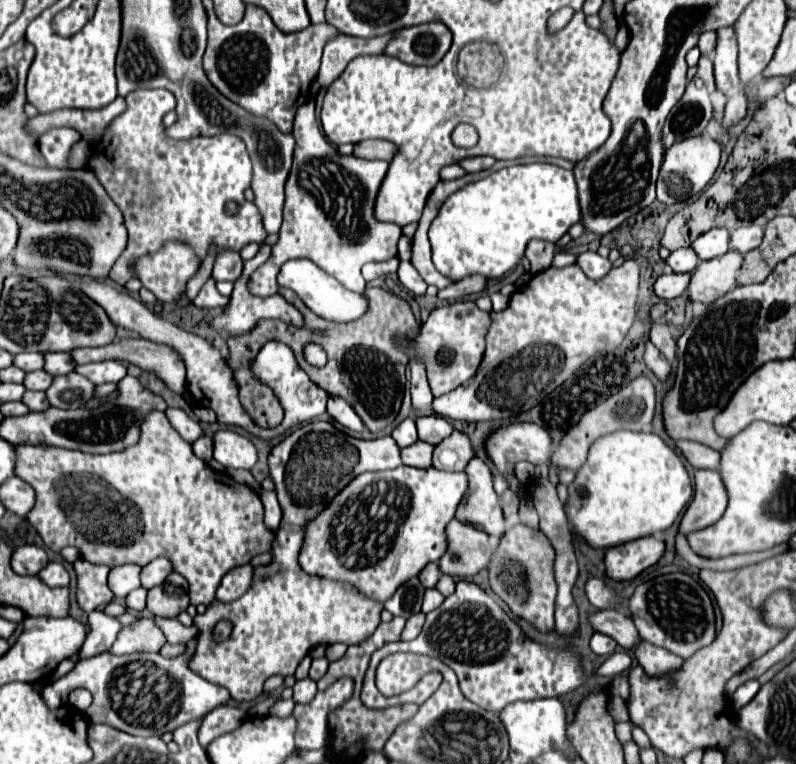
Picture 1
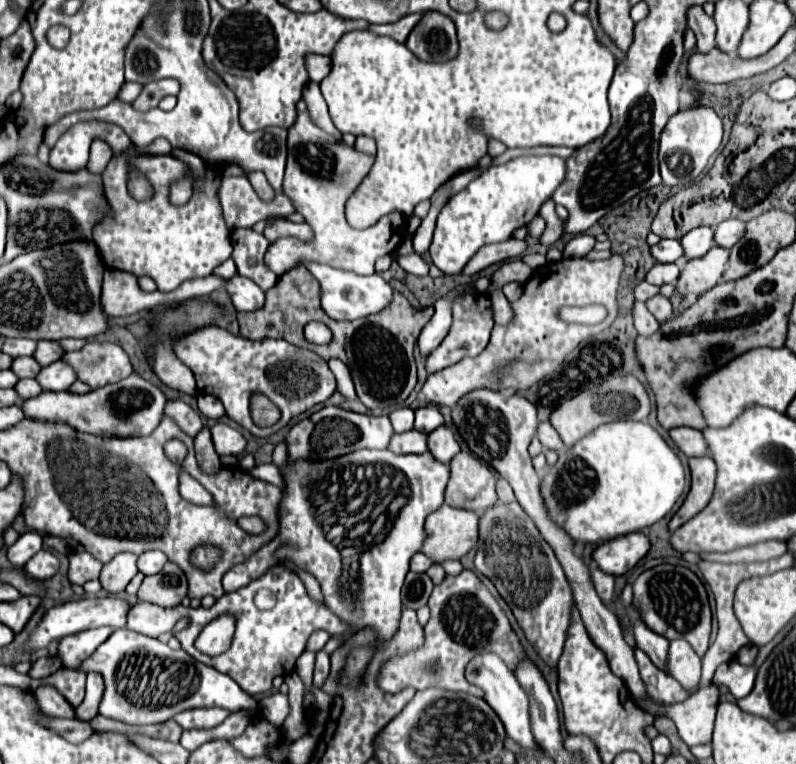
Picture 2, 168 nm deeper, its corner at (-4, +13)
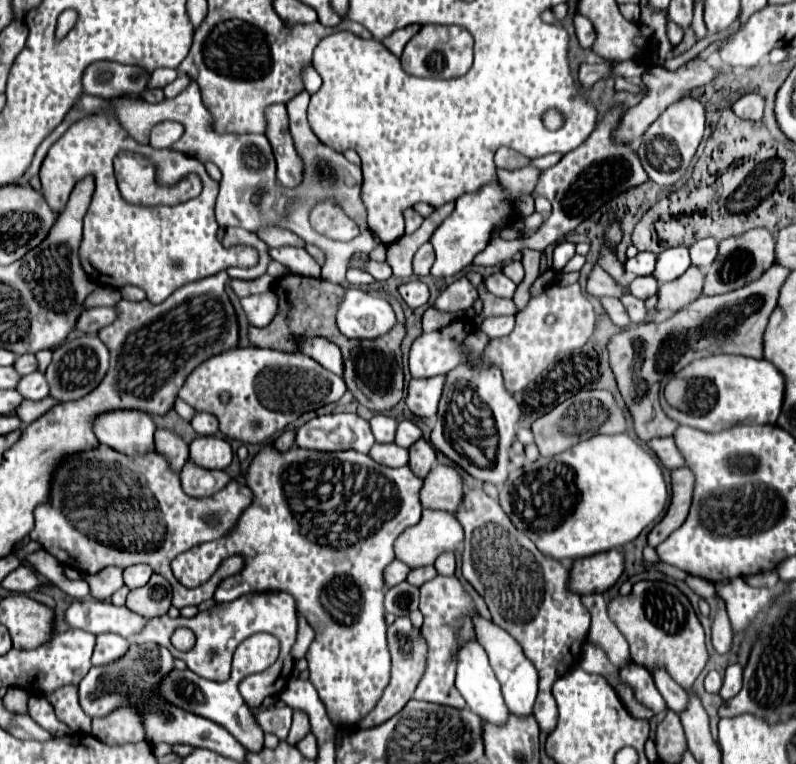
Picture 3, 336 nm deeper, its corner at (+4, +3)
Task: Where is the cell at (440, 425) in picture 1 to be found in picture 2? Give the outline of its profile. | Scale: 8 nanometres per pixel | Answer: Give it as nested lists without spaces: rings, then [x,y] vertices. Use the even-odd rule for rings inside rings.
[[[426,405],[426,407],[416,409],[414,429],[422,431],[422,433],[432,433],[440,425],[444,425],[444,417],[436,405]]]

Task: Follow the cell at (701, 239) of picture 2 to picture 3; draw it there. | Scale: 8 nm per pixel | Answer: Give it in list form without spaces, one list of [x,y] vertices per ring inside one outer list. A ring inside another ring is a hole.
[[[672,247],[658,255],[656,269],[652,275],[658,283],[666,283],[680,277],[688,267],[690,267],[688,247]]]

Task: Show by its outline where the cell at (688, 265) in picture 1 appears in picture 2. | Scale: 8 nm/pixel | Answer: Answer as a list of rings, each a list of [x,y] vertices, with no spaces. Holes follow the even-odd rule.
[[[662,239],[652,247],[652,255],[658,263],[676,263],[684,259],[684,249],[676,239]]]

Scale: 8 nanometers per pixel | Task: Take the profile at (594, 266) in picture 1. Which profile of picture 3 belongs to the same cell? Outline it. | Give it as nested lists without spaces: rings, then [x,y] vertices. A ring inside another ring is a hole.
[[[562,241],[556,245],[554,249],[554,271],[560,273],[558,269],[562,269],[572,257],[574,257],[574,243],[568,243],[568,241]]]

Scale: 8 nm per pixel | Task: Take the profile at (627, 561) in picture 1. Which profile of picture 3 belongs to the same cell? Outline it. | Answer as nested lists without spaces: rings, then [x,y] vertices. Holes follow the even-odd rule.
[[[620,549],[576,559],[570,569],[568,587],[578,595],[604,593],[618,581],[622,571],[624,571],[624,555]]]

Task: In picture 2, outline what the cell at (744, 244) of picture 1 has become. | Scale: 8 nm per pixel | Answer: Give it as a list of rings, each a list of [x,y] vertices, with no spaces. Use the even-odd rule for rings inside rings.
[[[728,219],[728,221],[722,221],[716,227],[714,241],[716,241],[716,245],[730,249],[732,245],[736,245],[742,239],[744,233],[746,233],[746,223],[744,221],[740,221],[740,219]]]

